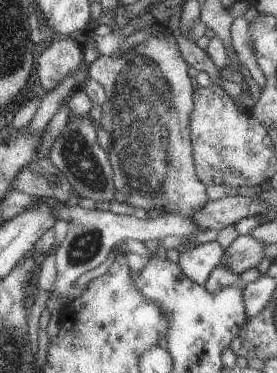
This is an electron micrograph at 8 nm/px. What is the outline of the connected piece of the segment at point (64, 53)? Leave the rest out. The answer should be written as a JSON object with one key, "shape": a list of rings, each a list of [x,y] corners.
{"shape":[[[56,38],[37,58],[35,74],[40,86],[48,91],[60,80],[73,75],[73,70],[81,64],[81,50],[69,38]]]}

